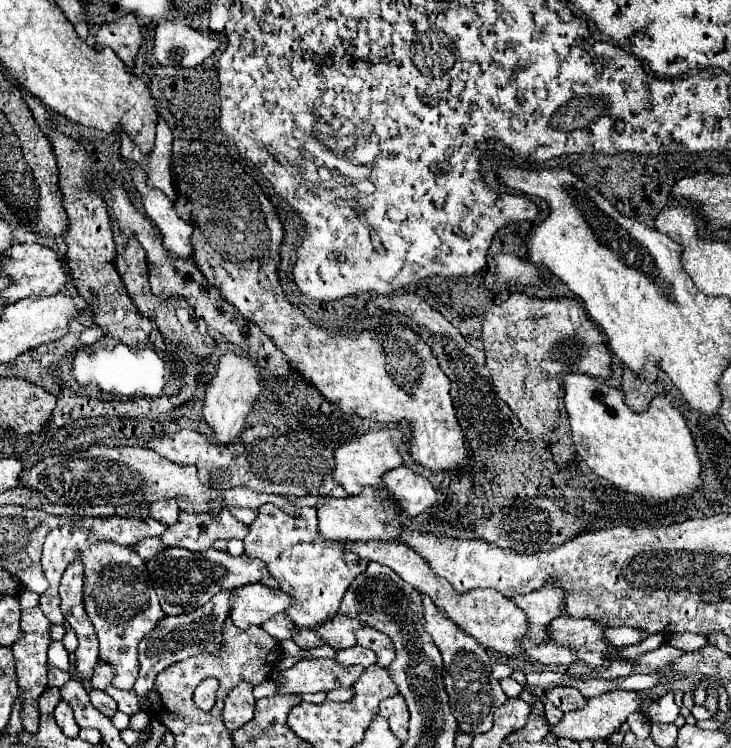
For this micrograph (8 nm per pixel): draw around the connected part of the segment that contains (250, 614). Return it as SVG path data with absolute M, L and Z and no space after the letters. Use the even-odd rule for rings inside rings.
M261 582L235 588L231 596L229 618L241 630L247 630L251 624L261 626L261 622L269 620L273 614L283 614L285 606L291 602L285 592L273 590Z

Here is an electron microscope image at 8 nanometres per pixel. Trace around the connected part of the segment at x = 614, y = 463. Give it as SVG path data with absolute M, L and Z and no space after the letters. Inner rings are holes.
M565 374L563 376L563 404L569 416L569 428L573 444L579 456L585 460L589 470L599 478L607 480L615 488L639 496L643 500L667 502L677 498L687 498L693 492L701 490L701 462L697 458L697 448L693 436L685 424L685 418L679 410L675 410L663 396L653 398L649 410L645 414L635 414L627 404L623 392L607 386L599 378L591 378L587 374Z

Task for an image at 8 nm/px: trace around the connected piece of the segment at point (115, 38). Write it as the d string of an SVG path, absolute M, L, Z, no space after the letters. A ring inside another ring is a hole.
M125 14L121 20L103 24L97 32L97 48L111 48L127 68L133 68L133 58L143 42L135 14Z

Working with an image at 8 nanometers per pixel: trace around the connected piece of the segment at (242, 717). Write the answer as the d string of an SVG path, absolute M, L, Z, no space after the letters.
M239 684L237 688L231 690L231 694L225 700L223 708L223 722L229 732L241 728L253 718L253 708L255 708L255 698L253 698L253 686L251 684Z

